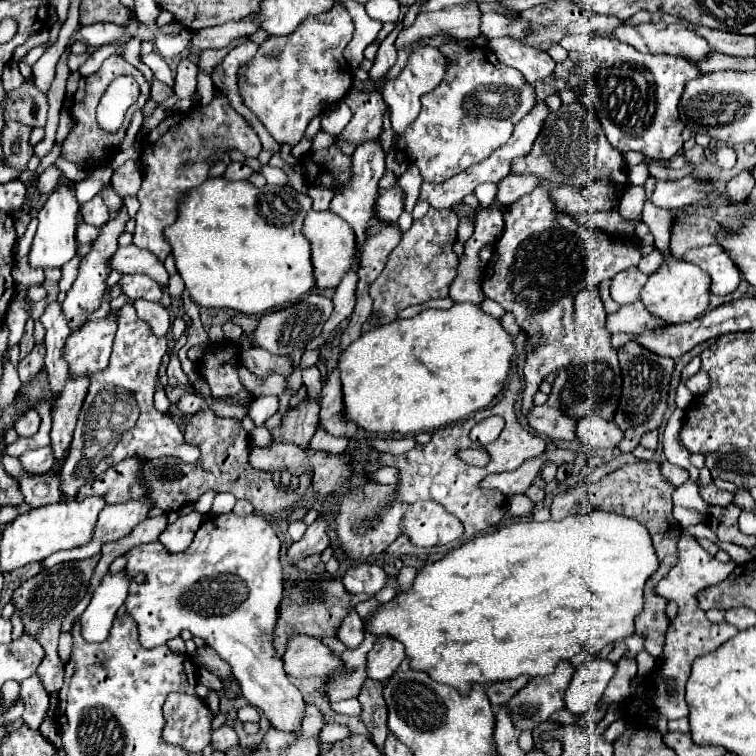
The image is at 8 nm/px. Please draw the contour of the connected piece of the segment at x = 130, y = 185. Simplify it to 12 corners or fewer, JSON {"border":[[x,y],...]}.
{"border":[[126,161],[111,182],[120,197],[136,196],[142,183],[138,163]]}

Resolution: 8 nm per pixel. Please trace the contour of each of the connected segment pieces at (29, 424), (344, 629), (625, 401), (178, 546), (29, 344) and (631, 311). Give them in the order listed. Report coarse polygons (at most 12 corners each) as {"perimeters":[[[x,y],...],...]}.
{"perimeters":[[[26,411],[14,425],[20,437],[34,437],[40,427],[36,411]],[[356,611],[338,629],[348,649],[356,649],[364,639],[364,627]],[[636,341],[622,367],[620,451],[662,425],[674,361]],[[198,511],[180,515],[160,541],[168,551],[184,551],[202,525]],[[26,321],[20,339],[20,361],[34,349],[34,321]],[[642,301],[608,315],[608,331],[632,337],[664,327]]]}

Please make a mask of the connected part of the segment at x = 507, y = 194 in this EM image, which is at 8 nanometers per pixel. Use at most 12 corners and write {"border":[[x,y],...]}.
{"border":[[508,175],[498,183],[496,201],[502,207],[532,193],[540,177]]}

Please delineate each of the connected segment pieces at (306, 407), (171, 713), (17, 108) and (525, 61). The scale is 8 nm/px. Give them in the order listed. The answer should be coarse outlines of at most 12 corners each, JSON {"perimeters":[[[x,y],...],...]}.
{"perimeters":[[[300,403],[284,415],[274,441],[306,449],[318,429],[318,403]],[[196,695],[164,703],[164,741],[200,753],[212,711]],[[36,85],[6,95],[6,121],[46,125],[48,101]],[[510,37],[488,47],[528,83],[550,77],[556,65],[548,53]]]}

